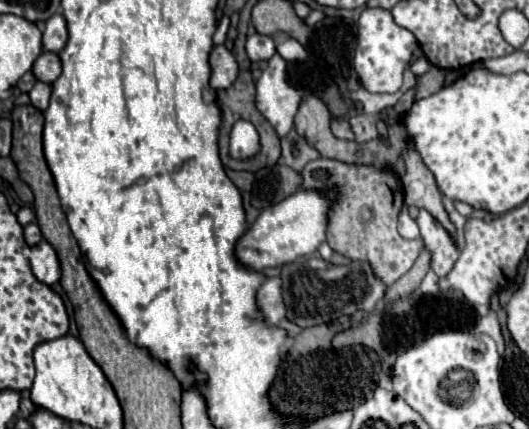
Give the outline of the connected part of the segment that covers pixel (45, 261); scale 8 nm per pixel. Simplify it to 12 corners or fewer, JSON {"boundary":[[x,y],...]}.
{"boundary":[[47,241],[31,249],[33,275],[53,285],[61,275],[59,259]]}

